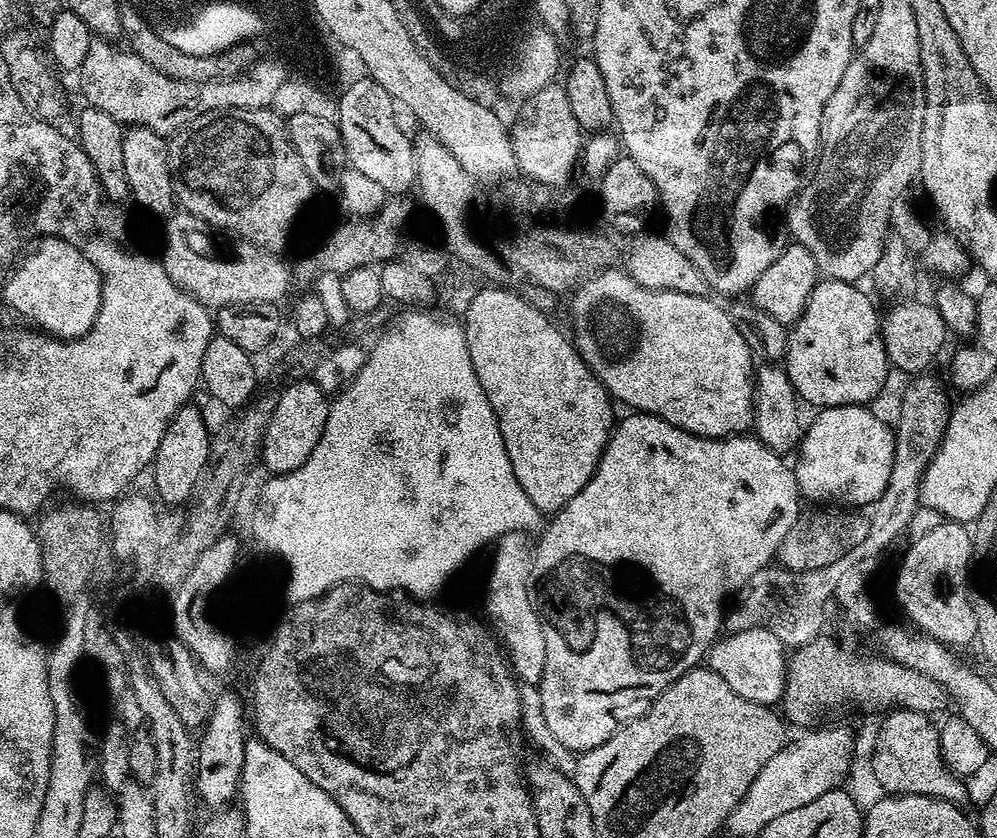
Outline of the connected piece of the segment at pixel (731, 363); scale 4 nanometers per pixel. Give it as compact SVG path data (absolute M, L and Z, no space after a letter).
M608 268L586 281L580 282L571 293L572 301L568 304L568 320L572 323L570 339L576 352L586 362L589 370L602 382L613 401L629 404L629 409L636 412L647 412L650 416L660 416L666 422L677 424L695 436L705 436L711 440L718 440L725 436L739 436L747 433L753 427L753 379L754 357L750 346L746 344L742 334L736 328L736 323L727 311L723 312L708 296L695 296L681 292L666 292L663 288L643 288L634 282L634 278L627 271L619 268Z

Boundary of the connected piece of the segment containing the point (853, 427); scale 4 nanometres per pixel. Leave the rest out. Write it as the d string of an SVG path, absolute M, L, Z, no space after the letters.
M858 404L822 408L815 413L817 416L813 418L812 425L808 424L803 429L803 437L794 456L794 471L796 487L805 501L825 500L828 506L869 506L886 490L895 462L896 438L893 429L888 429L870 409Z

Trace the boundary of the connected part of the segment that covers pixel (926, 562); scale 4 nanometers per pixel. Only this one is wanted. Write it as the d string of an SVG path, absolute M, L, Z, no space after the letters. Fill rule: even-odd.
M945 522L930 530L930 534L922 534L920 544L928 544L925 548L912 548L904 556L900 569L896 572L896 600L900 608L913 620L915 627L923 635L937 640L939 644L953 646L952 644L968 644L977 639L976 612L972 609L970 599L970 568L972 562L972 549L974 536L965 525L955 522Z

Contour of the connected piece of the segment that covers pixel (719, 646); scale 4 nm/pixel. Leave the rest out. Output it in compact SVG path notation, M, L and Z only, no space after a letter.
M742 630L721 635L708 649L707 667L711 668L734 694L742 694L750 702L776 706L784 699L784 683L788 673L788 656L783 642L770 631Z

